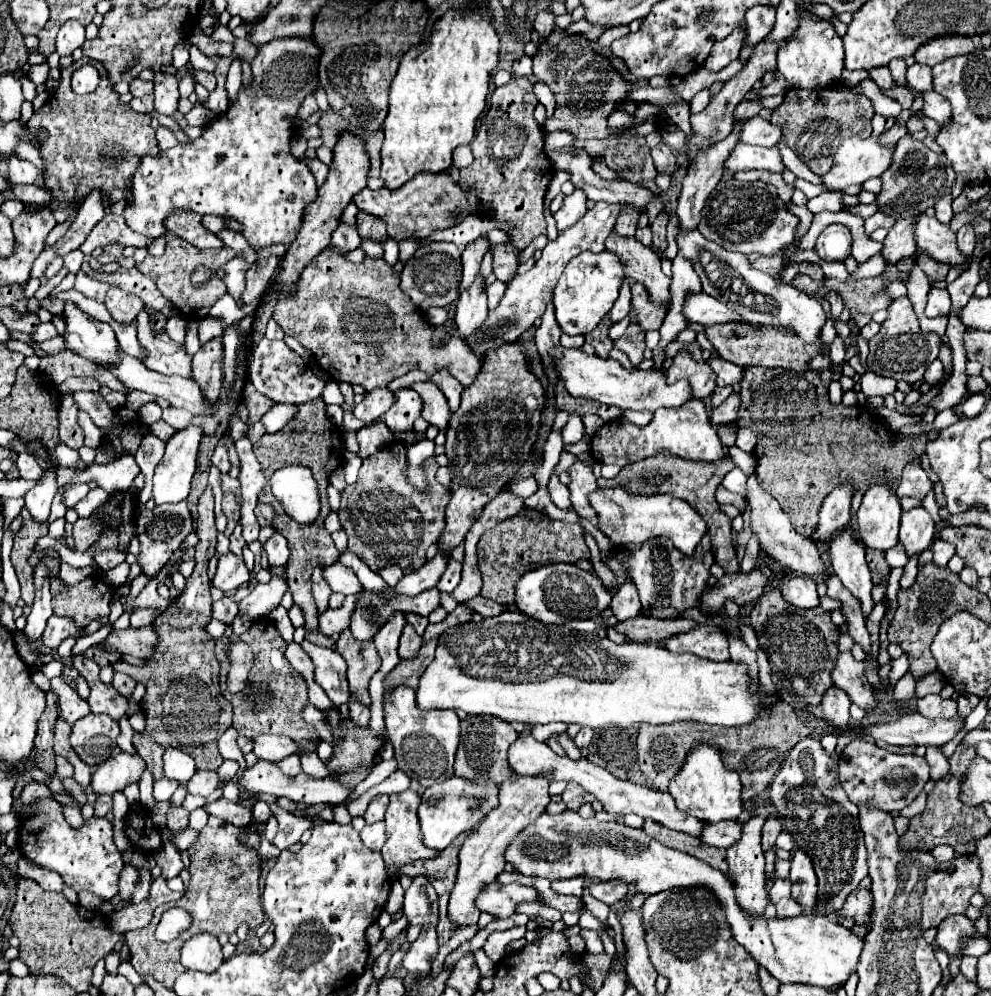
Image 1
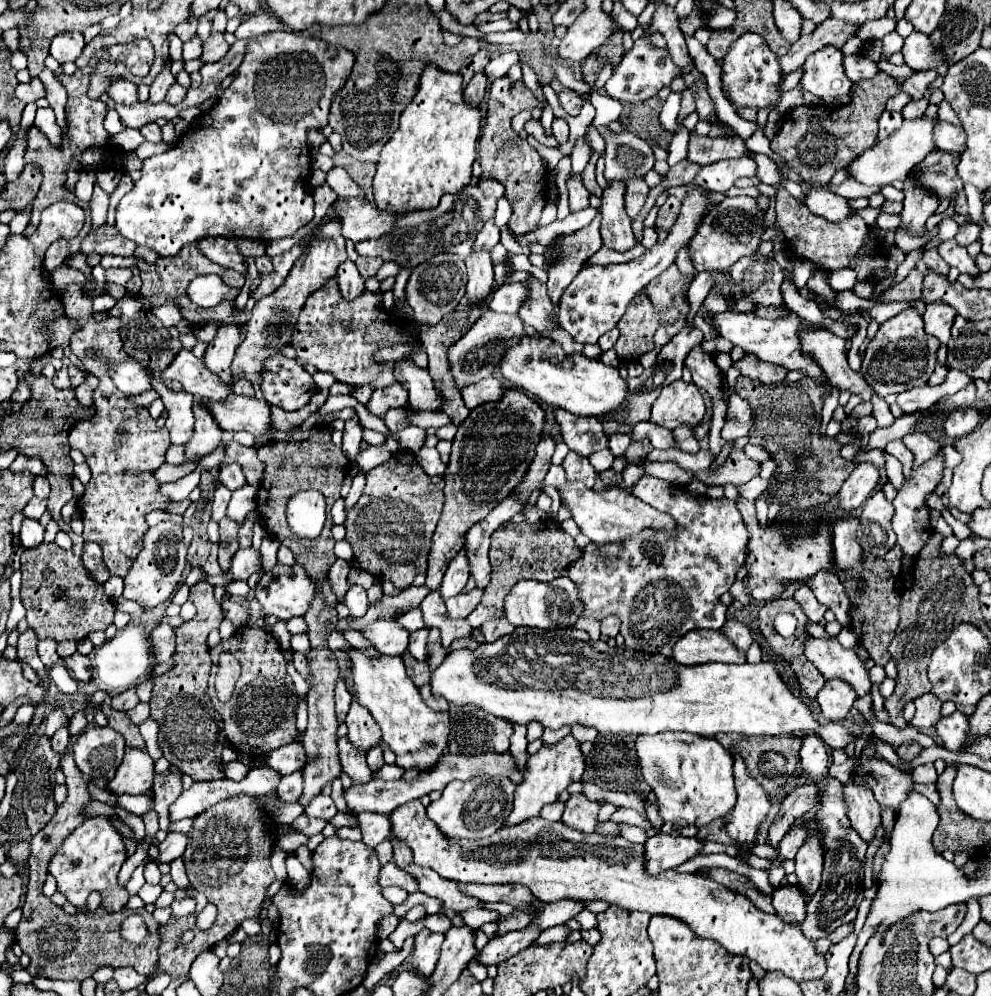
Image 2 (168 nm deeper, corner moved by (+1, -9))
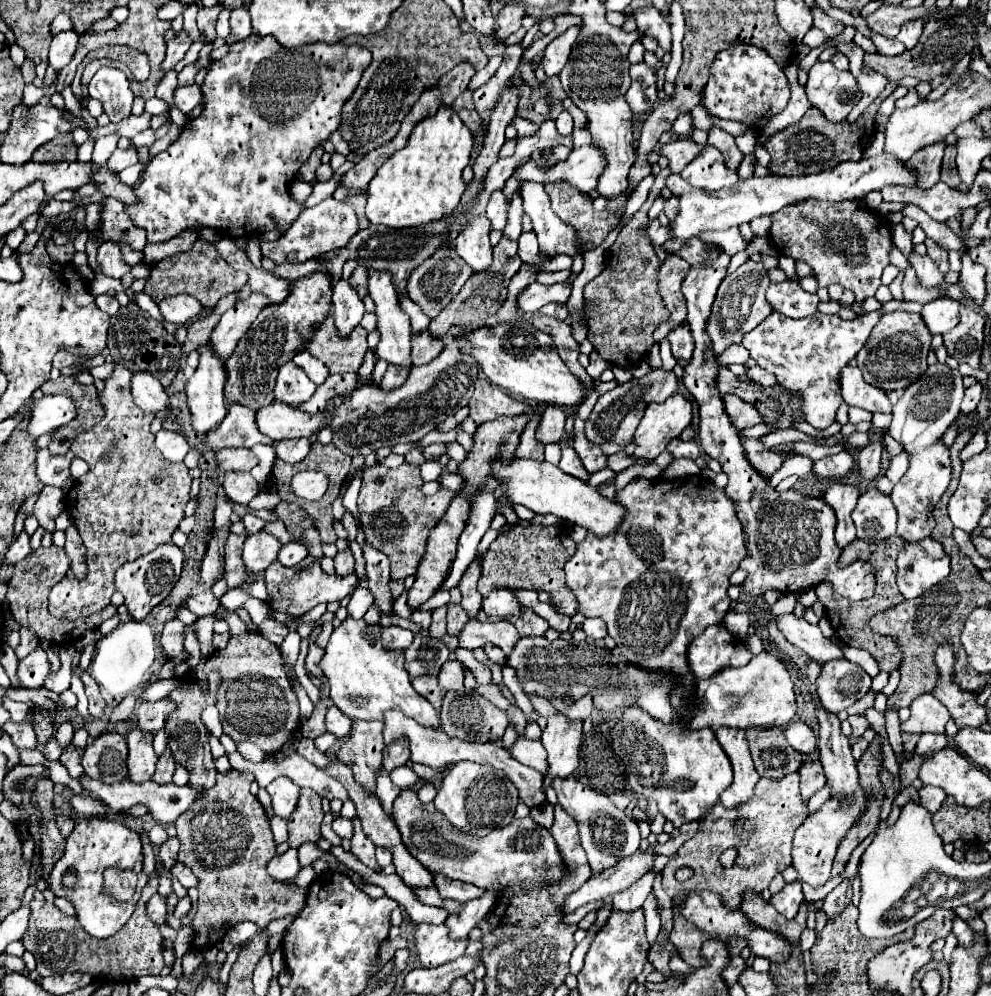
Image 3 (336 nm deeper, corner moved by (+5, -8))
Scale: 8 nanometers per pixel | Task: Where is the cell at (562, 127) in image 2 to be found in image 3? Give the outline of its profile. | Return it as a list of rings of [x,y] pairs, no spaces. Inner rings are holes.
[[[557,146],[553,148],[552,154],[549,159],[544,159],[543,158],[543,150],[540,150],[541,152],[541,157],[537,161],[539,165],[544,165],[544,166],[551,166],[559,161],[562,161],[567,158],[571,150],[565,146]]]

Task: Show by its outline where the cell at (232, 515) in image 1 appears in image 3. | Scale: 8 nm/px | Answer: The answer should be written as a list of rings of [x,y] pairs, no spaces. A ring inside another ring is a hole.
[[[229,533],[227,545],[225,545],[225,579],[229,589],[239,589],[245,583],[255,583],[257,575],[247,573],[243,559],[241,559],[241,549],[243,549],[243,535]]]

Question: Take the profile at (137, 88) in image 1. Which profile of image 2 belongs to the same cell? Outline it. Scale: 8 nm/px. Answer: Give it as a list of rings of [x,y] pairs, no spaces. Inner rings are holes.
[[[119,80],[115,84],[111,84],[107,88],[107,94],[117,102],[117,104],[125,104],[125,106],[131,106],[135,104],[139,98],[137,98],[137,86],[127,82],[127,80]]]

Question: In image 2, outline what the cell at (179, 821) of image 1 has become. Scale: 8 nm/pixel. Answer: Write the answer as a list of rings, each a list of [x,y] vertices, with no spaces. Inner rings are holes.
[[[167,770],[165,774],[157,774],[153,782],[153,794],[155,794],[155,812],[159,814],[161,830],[167,832],[169,818],[167,818],[167,804],[175,802],[181,794],[181,774],[179,770]]]

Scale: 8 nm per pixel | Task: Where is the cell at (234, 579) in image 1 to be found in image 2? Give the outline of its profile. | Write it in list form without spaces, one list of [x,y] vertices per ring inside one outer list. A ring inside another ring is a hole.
[[[243,548],[243,550],[235,552],[235,556],[231,560],[231,566],[229,566],[229,574],[235,580],[247,580],[259,568],[261,568],[261,554],[259,554],[259,550]]]

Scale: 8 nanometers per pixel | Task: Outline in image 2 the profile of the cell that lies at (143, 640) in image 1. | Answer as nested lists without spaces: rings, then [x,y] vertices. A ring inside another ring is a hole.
[[[161,624],[151,630],[151,642],[153,642],[153,658],[157,664],[167,662],[175,652],[175,632],[171,626]]]

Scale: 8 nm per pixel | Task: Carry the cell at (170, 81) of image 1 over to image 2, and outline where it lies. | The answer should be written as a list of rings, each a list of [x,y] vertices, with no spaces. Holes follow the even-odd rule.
[[[177,82],[167,90],[167,96],[165,96],[165,102],[169,102],[169,104],[179,104],[183,98],[185,98],[185,88],[181,88]]]

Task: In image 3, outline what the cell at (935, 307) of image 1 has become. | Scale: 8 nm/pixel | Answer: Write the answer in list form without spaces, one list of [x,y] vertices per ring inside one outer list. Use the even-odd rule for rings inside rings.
[[[941,297],[923,305],[921,317],[933,335],[943,335],[959,323],[959,301],[953,297]]]

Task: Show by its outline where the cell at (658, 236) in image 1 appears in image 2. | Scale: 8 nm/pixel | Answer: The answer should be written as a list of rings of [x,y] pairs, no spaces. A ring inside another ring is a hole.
[[[669,196],[667,202],[659,208],[659,214],[657,214],[657,222],[655,222],[655,228],[661,228],[661,230],[669,230],[673,224],[675,224],[675,218],[679,216],[679,200],[675,196]]]

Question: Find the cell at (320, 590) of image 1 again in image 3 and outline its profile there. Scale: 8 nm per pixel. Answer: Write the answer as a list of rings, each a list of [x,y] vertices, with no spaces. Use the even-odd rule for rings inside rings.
[[[349,547],[345,551],[339,551],[333,557],[333,561],[335,561],[335,573],[339,573],[339,575],[347,575],[347,573],[355,571],[355,559],[353,559],[353,553]]]

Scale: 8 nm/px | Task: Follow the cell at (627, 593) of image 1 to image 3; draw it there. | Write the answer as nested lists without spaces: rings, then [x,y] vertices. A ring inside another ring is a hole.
[[[585,619],[583,631],[591,639],[605,639],[607,637],[607,625],[603,619]]]

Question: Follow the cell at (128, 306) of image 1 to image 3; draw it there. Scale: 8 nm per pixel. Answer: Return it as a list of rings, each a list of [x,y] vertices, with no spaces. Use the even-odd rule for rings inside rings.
[[[115,365],[115,373],[105,381],[105,391],[99,397],[105,405],[105,419],[79,435],[71,445],[71,451],[89,463],[89,471],[65,497],[85,545],[87,577],[65,577],[51,589],[49,609],[59,619],[87,617],[107,607],[115,593],[115,571],[123,563],[135,561],[169,543],[189,501],[189,469],[185,463],[167,461],[157,451],[155,435],[151,433],[155,415],[135,405],[131,397],[131,373],[123,365]]]

